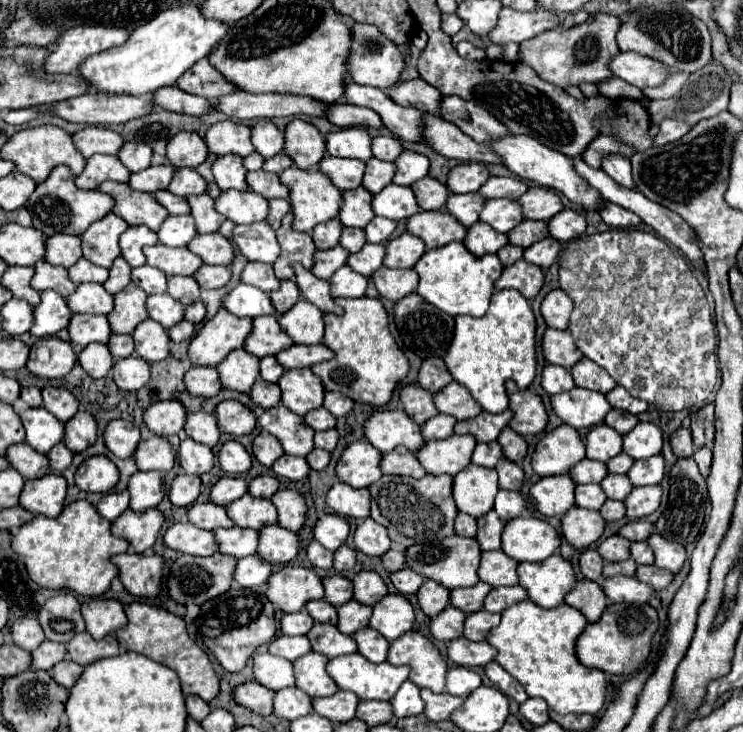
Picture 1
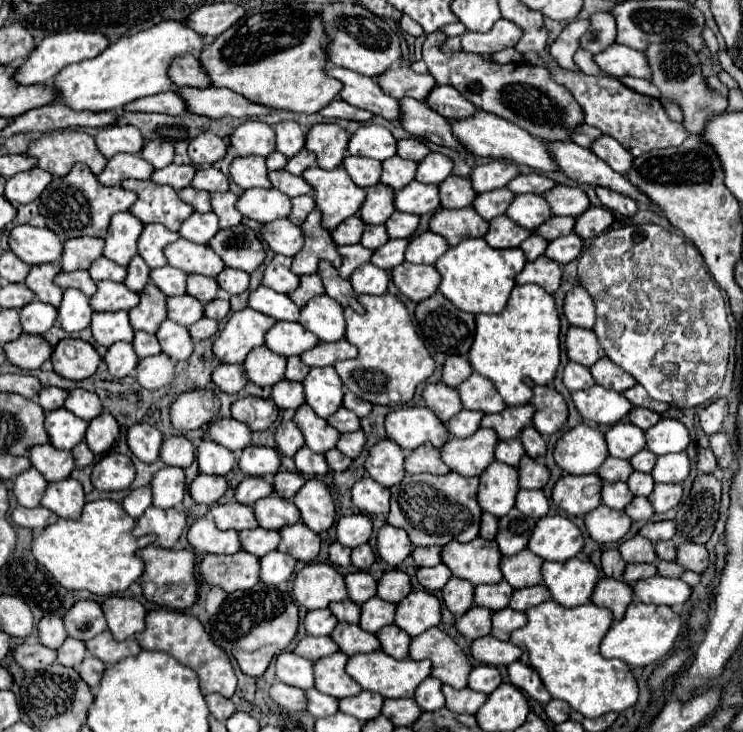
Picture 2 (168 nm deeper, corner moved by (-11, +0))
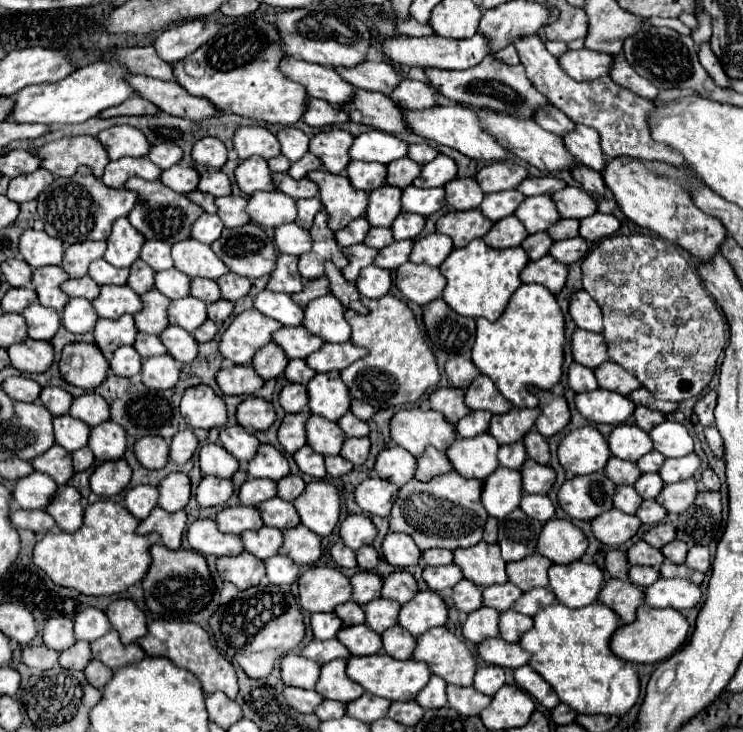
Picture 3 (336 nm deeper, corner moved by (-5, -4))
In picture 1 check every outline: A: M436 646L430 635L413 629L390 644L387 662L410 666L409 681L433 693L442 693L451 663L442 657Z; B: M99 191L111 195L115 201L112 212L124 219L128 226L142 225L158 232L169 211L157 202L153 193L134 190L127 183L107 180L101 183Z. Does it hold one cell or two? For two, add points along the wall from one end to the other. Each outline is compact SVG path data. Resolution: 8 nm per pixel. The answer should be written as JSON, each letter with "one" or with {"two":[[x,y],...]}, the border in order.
{"A":"one","B":"one"}

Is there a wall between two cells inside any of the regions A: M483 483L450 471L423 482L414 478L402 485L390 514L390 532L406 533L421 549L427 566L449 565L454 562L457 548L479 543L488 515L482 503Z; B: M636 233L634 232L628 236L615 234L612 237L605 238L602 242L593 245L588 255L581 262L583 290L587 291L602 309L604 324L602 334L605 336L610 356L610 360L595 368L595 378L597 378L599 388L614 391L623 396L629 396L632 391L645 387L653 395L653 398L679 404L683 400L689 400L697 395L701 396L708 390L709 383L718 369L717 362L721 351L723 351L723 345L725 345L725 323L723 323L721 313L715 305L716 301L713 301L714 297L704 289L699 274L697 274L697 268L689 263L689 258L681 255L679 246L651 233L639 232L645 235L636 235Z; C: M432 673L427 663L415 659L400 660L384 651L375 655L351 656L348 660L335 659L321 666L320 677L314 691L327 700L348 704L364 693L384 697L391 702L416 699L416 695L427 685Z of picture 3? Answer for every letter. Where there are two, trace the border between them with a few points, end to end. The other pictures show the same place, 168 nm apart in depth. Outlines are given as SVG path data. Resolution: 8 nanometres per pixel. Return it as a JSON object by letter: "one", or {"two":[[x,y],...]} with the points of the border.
{"A":{"two":[[454,551],[448,548],[434,547],[422,552]]},"B":{"two":[[610,360],[612,359],[628,370],[642,386]]},"C":{"two":[[347,660],[346,674],[366,692]]}}

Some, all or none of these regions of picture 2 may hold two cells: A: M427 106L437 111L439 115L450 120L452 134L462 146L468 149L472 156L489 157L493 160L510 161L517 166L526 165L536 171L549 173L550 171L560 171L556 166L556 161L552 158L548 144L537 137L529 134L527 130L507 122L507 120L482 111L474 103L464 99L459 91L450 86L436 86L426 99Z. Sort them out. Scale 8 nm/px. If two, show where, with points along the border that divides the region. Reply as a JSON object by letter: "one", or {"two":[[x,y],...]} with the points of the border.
{"A":{"two":[[478,108],[467,118],[452,118],[450,120]]}}

